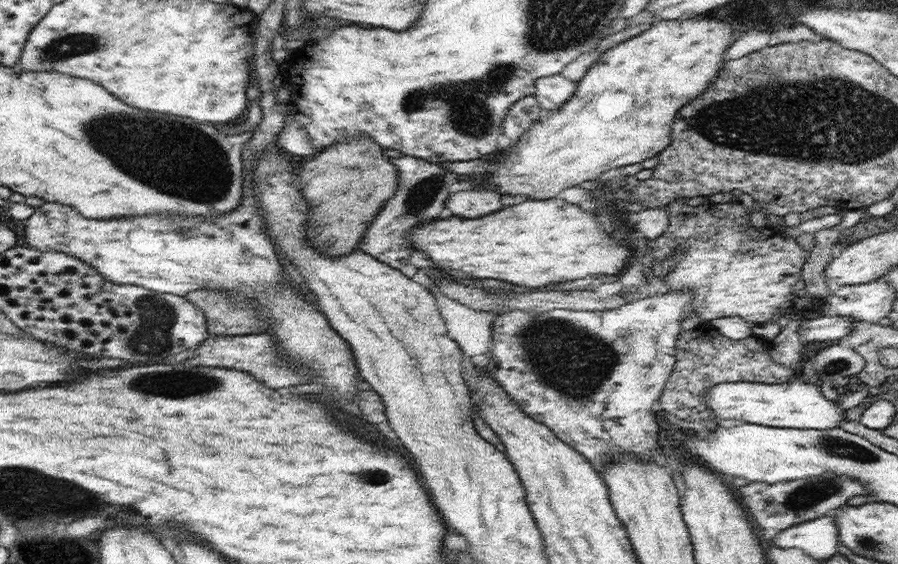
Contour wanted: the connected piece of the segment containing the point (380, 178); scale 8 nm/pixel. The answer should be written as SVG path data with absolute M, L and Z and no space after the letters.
M354 135L321 149L312 157L314 160L310 158L297 172L299 192L310 205L310 216L305 222L307 239L317 251L329 257L350 254L380 208L394 196L399 172L382 149L371 136Z

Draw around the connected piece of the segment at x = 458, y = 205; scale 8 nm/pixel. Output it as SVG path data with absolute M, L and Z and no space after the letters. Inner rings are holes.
M474 186L474 188L452 194L446 202L446 208L450 208L454 216L478 218L478 216L486 216L490 212L500 210L502 202L496 190Z

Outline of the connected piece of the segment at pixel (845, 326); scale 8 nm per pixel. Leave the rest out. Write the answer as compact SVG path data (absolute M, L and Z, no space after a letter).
M821 315L804 321L797 332L803 344L842 339L846 341L854 321L856 319L852 316Z

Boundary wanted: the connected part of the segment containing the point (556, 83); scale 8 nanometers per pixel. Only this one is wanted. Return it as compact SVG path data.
M559 73L550 77L538 78L535 81L534 96L541 110L546 113L553 108L564 106L576 92L576 86L574 81Z

